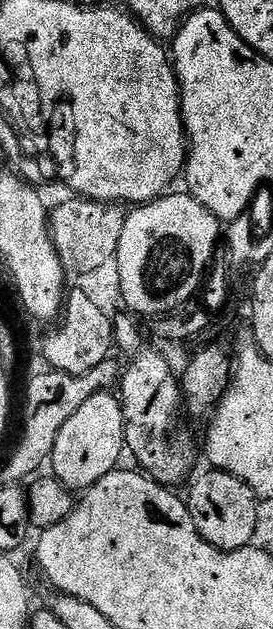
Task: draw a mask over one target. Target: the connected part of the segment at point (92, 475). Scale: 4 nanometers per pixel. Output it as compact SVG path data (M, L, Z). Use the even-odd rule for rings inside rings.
M114 392L98 393L61 427L49 458L53 476L70 491L86 491L97 479L105 479L118 466L124 444L122 401Z

